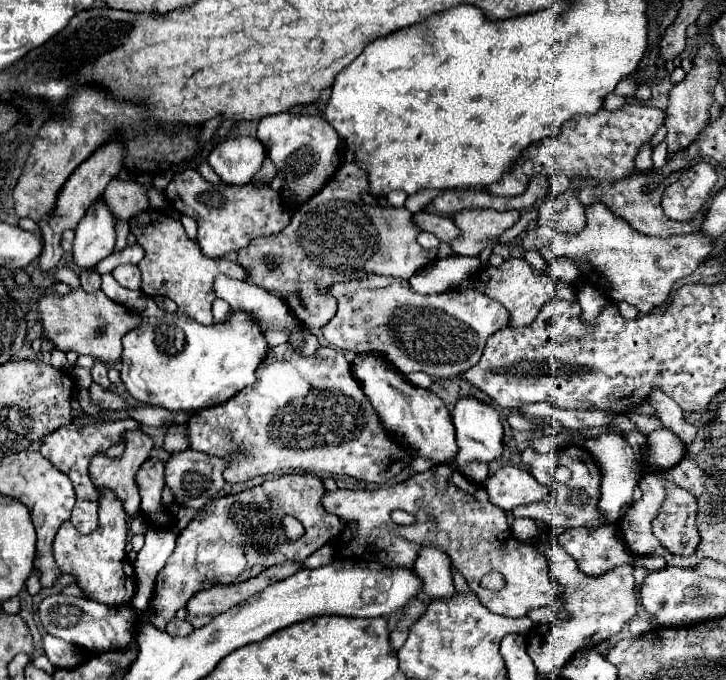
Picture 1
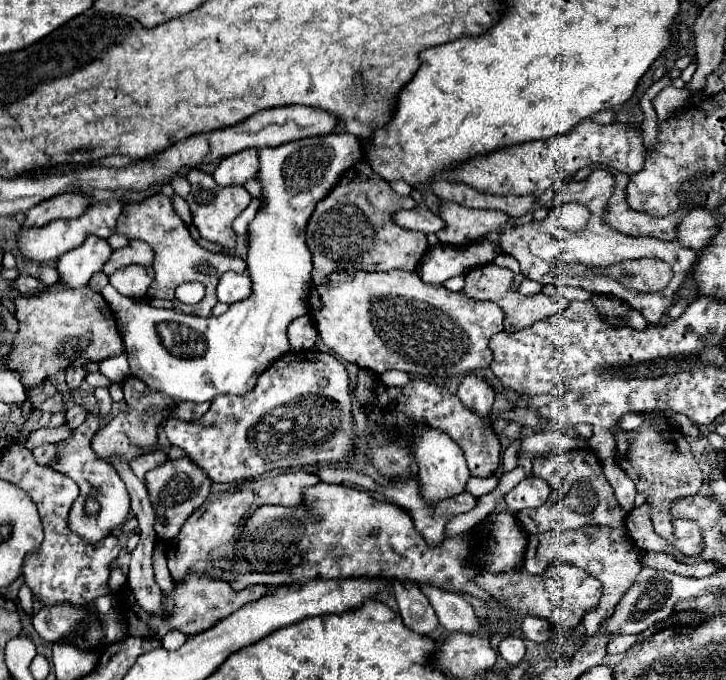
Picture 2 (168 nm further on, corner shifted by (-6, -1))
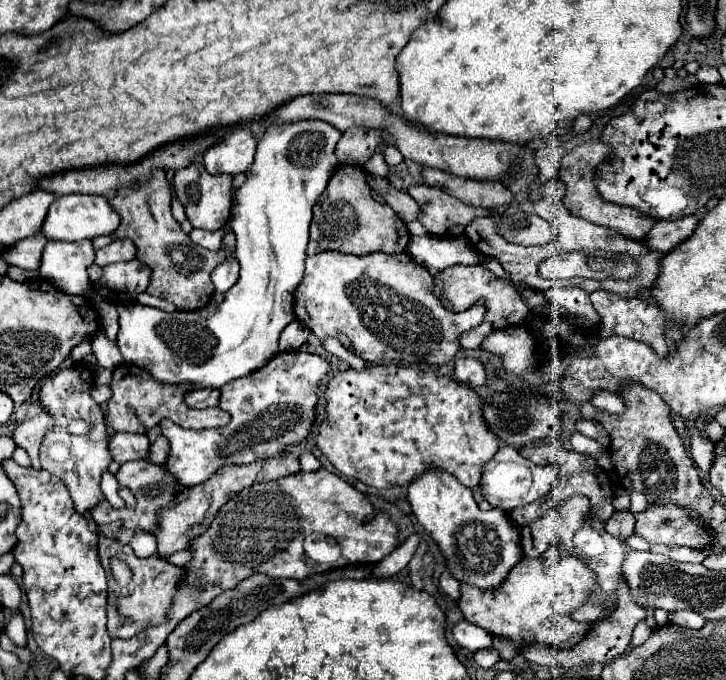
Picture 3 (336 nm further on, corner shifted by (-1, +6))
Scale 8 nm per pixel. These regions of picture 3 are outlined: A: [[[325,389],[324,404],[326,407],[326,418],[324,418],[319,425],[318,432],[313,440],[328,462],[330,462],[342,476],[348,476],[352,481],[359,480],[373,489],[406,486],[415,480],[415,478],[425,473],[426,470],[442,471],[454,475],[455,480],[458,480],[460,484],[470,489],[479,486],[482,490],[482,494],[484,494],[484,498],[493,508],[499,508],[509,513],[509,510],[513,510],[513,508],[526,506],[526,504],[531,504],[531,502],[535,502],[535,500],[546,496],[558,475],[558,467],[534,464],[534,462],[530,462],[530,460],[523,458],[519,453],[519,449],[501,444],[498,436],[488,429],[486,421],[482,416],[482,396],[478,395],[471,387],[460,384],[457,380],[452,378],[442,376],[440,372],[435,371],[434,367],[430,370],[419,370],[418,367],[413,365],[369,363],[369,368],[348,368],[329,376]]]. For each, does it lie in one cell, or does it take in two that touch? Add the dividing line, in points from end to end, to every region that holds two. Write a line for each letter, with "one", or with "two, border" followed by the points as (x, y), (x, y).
A: two, border (501, 444), (481, 468), (479, 485)

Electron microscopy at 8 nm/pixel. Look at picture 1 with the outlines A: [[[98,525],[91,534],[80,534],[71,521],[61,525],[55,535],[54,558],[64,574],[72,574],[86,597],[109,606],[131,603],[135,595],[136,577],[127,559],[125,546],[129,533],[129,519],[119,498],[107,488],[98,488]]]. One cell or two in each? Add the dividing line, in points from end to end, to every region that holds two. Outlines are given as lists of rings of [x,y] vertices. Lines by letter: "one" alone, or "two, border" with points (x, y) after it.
A: one

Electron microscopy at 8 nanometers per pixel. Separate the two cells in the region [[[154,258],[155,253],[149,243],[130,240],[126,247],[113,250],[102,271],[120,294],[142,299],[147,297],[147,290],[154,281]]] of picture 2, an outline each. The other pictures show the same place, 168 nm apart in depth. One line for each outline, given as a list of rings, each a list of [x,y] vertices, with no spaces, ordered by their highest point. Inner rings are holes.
[[[130,240],[126,247],[113,250],[102,271],[111,276],[115,271],[131,264],[152,266],[154,258],[155,253],[149,243],[141,240]]]
[[[131,264],[115,271],[108,278],[109,284],[120,294],[142,299],[147,297],[147,290],[154,281],[154,271],[152,266]]]

